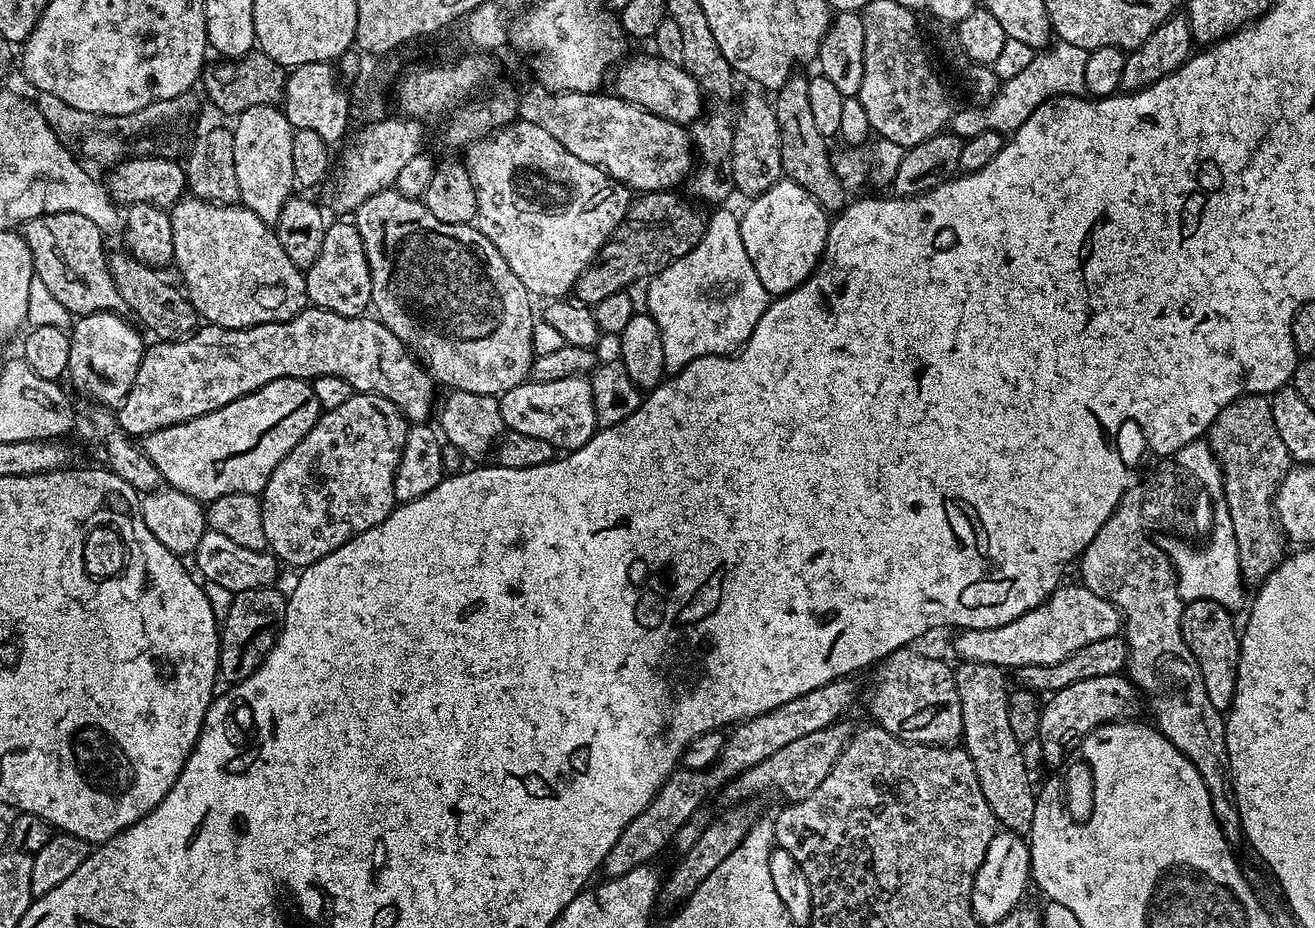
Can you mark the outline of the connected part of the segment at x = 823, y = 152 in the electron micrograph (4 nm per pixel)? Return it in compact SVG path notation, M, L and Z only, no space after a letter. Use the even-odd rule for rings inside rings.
M794 74L784 85L775 89L771 97L774 118L778 118L778 134L780 135L780 153L782 154L782 170L787 179L793 180L796 187L811 196L823 211L835 214L849 203L846 185L838 178L832 165L832 156L828 152L829 141L818 134L818 126L814 126L810 107L810 86L807 75Z

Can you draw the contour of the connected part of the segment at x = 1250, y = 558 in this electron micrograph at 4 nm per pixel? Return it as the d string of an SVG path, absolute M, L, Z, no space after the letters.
M1264 394L1239 396L1222 409L1218 418L1214 418L1214 422L1208 427L1206 439L1224 475L1226 510L1230 510L1230 519L1234 525L1234 539L1238 541L1240 569L1249 585L1259 586L1286 559L1286 551L1284 552L1286 537L1284 531L1280 529L1279 522L1276 521L1274 501L1280 483L1284 481L1285 474L1294 464L1292 457L1288 455L1286 445L1278 435L1278 426L1274 426L1271 399Z

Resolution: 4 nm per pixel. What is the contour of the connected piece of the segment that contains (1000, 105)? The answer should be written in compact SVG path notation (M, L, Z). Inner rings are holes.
M1063 42L1053 43L1037 54L1030 62L1030 66L1025 66L1016 77L1003 81L996 95L980 106L984 108L953 111L951 131L961 138L987 132L1016 132L1022 126L1022 122L1026 122L1026 118L1030 118L1030 114L1034 114L1034 110L1038 110L1038 106L1042 106L1042 102L1046 102L1051 96L1078 96L1084 92L1088 54L1089 49L1082 46Z

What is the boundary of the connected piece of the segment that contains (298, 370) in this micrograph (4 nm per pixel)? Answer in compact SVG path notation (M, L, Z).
M309 306L281 324L259 324L253 328L219 328L216 324L205 323L183 340L149 343L144 349L134 386L130 386L130 394L126 394L126 398L118 406L120 429L126 434L147 434L162 430L166 426L181 424L218 410L240 396L258 391L272 380L298 378L311 382L317 376L337 376L349 384L353 393L369 392L394 402L404 419L412 424L425 423L429 419L428 415L431 412L433 415L434 412L434 381L428 375L427 368L380 319L368 314L343 316L325 308Z

